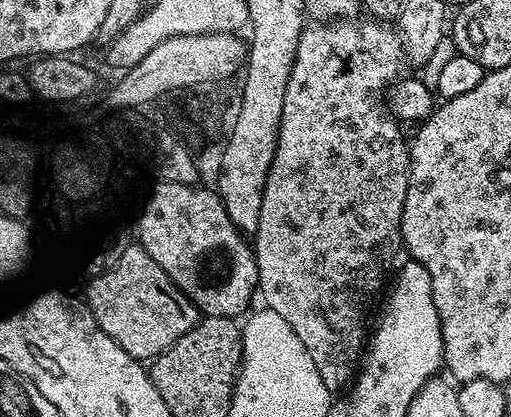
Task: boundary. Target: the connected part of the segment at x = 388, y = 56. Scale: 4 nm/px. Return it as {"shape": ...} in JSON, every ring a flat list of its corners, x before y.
{"shape":[[338,20,333,24,310,24,302,31,300,44,296,48,296,60,292,64,290,79,284,92,282,119,278,129,278,143,272,160,270,174,266,178,266,187,262,197,262,211,258,233,253,235,254,259,258,261,257,293,263,298,265,309,276,312,284,320,288,320,292,332,300,336,304,348,308,348,308,356,316,364,316,372,320,372,320,380,324,380,324,388,332,392,349,387,360,359,364,354,364,343,368,338,366,317,370,314,370,305,382,286,382,277,386,274,386,265,394,258,394,253,402,246,402,213,404,212,404,196,406,180,410,168,410,152,408,138,402,135,403,127,394,114,388,112,385,105,378,103,378,90,385,91,399,77,398,69,404,66,402,39,393,25,385,21]]}

